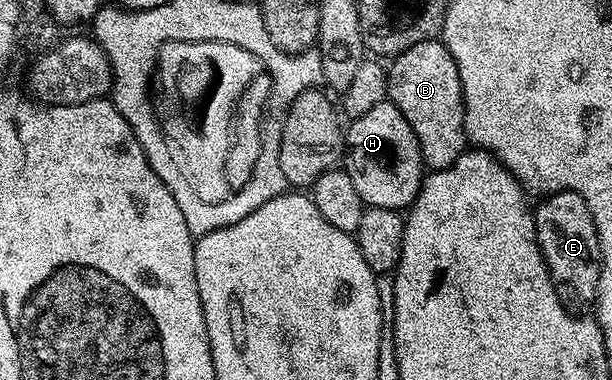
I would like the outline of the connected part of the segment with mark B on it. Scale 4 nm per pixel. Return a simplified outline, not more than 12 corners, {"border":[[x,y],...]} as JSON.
{"border":[[443,40],[391,58],[387,100],[429,170],[466,152],[464,96]]}

